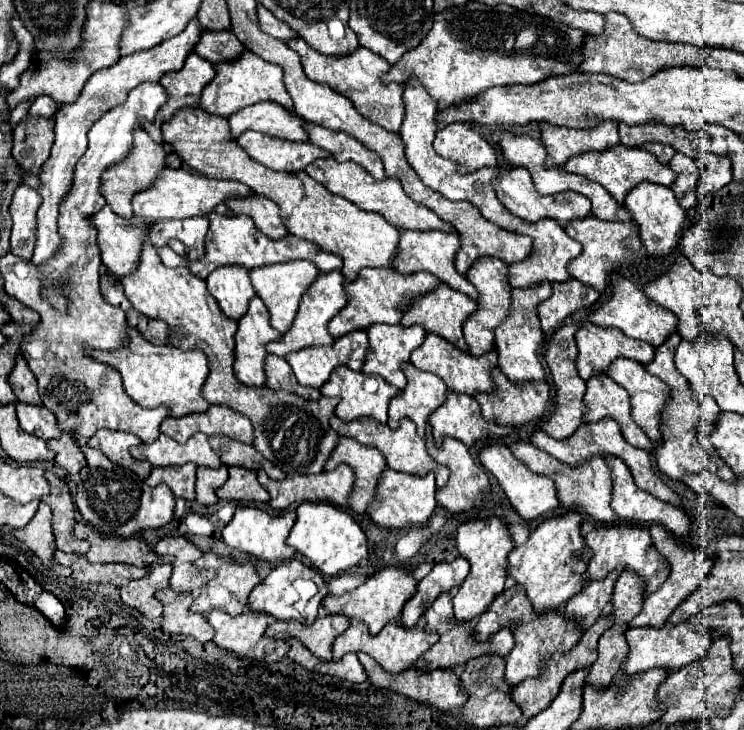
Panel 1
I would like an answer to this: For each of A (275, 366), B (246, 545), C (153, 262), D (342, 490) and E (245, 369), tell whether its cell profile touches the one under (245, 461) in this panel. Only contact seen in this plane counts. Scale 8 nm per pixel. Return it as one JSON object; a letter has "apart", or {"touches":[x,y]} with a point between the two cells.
{"A":"apart","B":"apart","C":{"touches":[269,460]},"D":{"touches":[271,477]},"E":"apart"}

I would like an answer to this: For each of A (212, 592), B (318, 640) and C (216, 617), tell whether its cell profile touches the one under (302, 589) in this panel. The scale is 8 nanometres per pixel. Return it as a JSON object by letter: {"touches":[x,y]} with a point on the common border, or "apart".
{"A":{"touches":[249,594]},"B":{"touches":[288,620]},"C":{"touches":[260,612]}}

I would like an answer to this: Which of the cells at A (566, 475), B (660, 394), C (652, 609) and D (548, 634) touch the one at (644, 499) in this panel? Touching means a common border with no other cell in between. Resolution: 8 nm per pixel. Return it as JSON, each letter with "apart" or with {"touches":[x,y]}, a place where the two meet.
{"A":{"touches":[611,489]},"B":"apart","C":{"touches":[667,530]},"D":"apart"}

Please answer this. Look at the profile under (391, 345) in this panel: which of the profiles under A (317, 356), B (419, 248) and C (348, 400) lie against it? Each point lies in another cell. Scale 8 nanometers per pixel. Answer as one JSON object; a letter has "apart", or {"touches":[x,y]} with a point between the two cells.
{"A":{"touches":[367,349]},"B":"apart","C":{"touches":[382,378]}}

